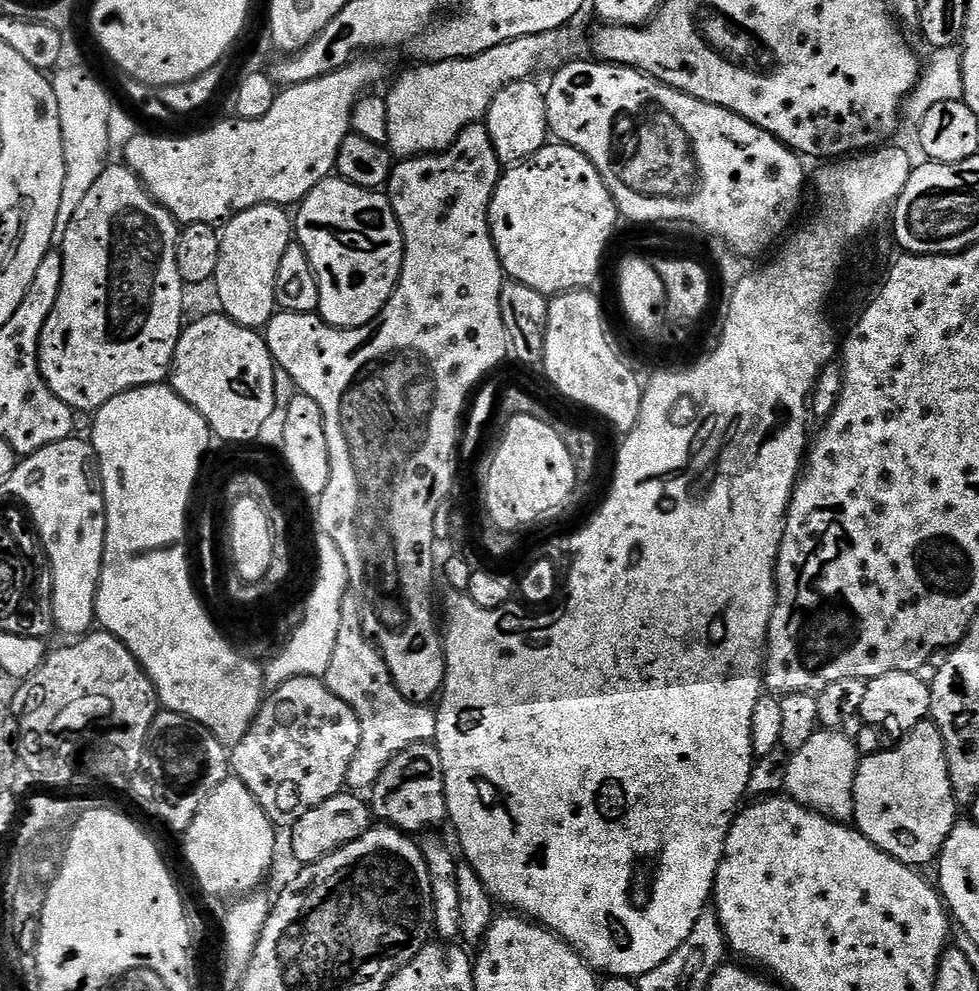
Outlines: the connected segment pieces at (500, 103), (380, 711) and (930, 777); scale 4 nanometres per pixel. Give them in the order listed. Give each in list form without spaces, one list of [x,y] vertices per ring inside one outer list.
[[[535,79],[519,80],[496,95],[486,117],[488,133],[494,142],[501,165],[511,166],[528,160],[539,148],[549,143],[548,98]]]
[[[351,594],[345,596],[342,602],[342,622],[338,622],[338,642],[334,642],[334,654],[330,658],[330,670],[326,670],[322,679],[334,695],[342,698],[342,702],[346,702],[346,706],[350,706],[350,710],[354,710],[360,723],[358,750],[354,754],[354,762],[350,762],[350,770],[346,770],[346,784],[349,789],[371,789],[382,774],[382,770],[386,770],[389,762],[398,754],[402,754],[402,750],[415,744],[427,744],[435,741],[435,711],[431,707],[407,700],[398,690],[398,686],[394,686],[394,678],[390,674],[382,654],[377,650],[375,644],[364,635],[364,627],[360,621],[360,604]]]
[[[931,719],[899,741],[897,748],[865,755],[854,778],[855,827],[874,846],[909,866],[937,859],[940,847],[958,823],[958,801],[952,791],[944,739]]]

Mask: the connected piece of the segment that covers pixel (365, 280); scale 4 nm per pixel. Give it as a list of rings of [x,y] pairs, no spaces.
[[[339,178],[318,182],[318,186],[314,186],[314,190],[310,190],[308,197],[295,209],[294,236],[310,258],[320,295],[318,314],[325,322],[333,328],[361,328],[384,309],[400,281],[404,239],[392,203],[383,191],[363,188]]]

